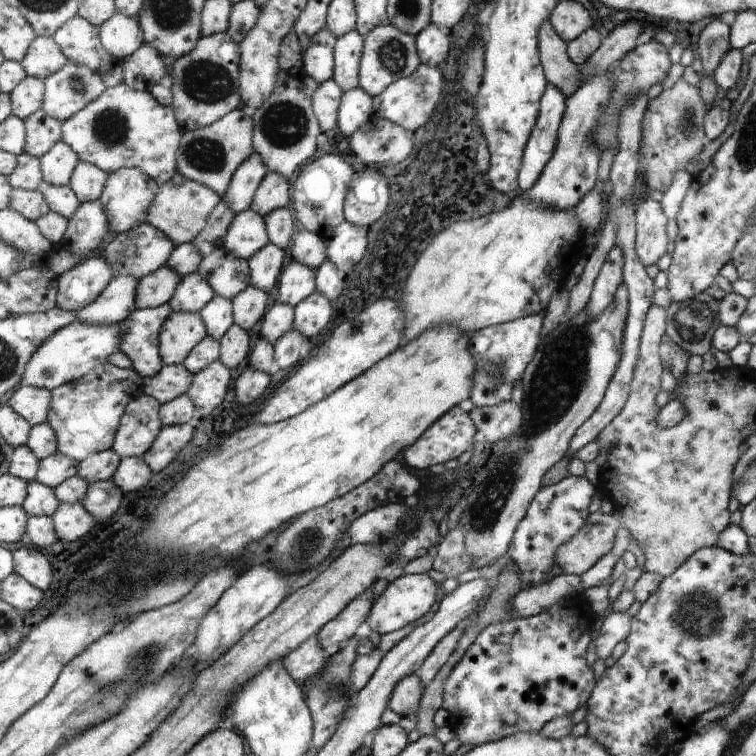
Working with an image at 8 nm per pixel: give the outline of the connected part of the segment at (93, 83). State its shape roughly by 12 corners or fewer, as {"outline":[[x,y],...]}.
{"outline":[[70,61],[45,81],[43,109],[63,123],[108,88]]}

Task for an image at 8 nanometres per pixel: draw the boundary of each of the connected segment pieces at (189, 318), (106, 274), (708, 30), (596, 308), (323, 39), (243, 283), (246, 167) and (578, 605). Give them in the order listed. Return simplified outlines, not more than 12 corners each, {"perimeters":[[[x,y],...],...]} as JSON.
{"perimeters":[[[171,312],[159,334],[164,366],[183,364],[208,331],[199,312]],[[104,254],[59,275],[59,307],[86,308],[114,277]],[[716,17],[699,36],[704,78],[731,47],[730,17]],[[614,246],[596,277],[587,316],[601,315],[623,282],[624,257]],[[324,27],[302,53],[318,84],[333,78],[337,38]],[[224,248],[201,260],[214,294],[249,288],[249,262]],[[254,152],[233,174],[225,203],[233,215],[251,208],[267,168]],[[582,590],[485,626],[444,679],[482,746],[578,714],[598,682]]]}

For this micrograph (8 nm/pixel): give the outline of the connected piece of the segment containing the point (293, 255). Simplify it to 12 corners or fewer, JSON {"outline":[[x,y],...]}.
{"outline":[[300,228],[289,258],[316,271],[326,237]]}

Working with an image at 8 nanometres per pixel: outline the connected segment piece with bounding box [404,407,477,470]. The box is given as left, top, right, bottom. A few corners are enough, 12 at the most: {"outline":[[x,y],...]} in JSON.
{"outline":[[450,409],[404,452],[429,469],[473,446],[470,415]]}

